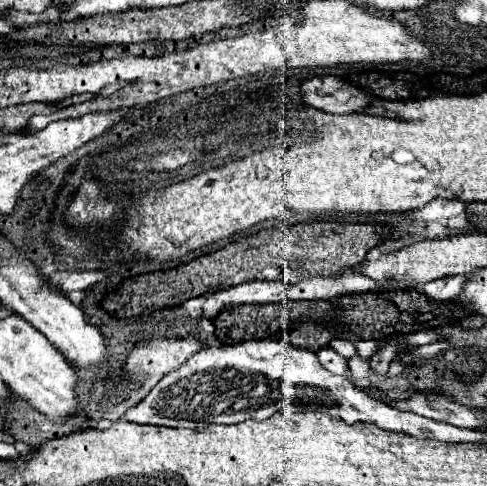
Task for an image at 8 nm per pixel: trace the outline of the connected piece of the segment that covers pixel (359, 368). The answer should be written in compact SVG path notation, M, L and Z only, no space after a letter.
M354 356L354 358L348 360L348 366L350 366L350 372L352 372L352 380L354 380L360 388L372 388L372 390L376 390L376 388L370 384L370 380L368 380L368 368L370 368L368 360L364 360L364 358L360 358L360 356Z

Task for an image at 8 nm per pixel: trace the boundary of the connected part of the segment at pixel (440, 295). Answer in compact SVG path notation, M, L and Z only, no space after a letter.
M446 276L446 278L432 280L424 286L424 294L434 302L450 302L462 290L464 280L466 280L464 276Z

